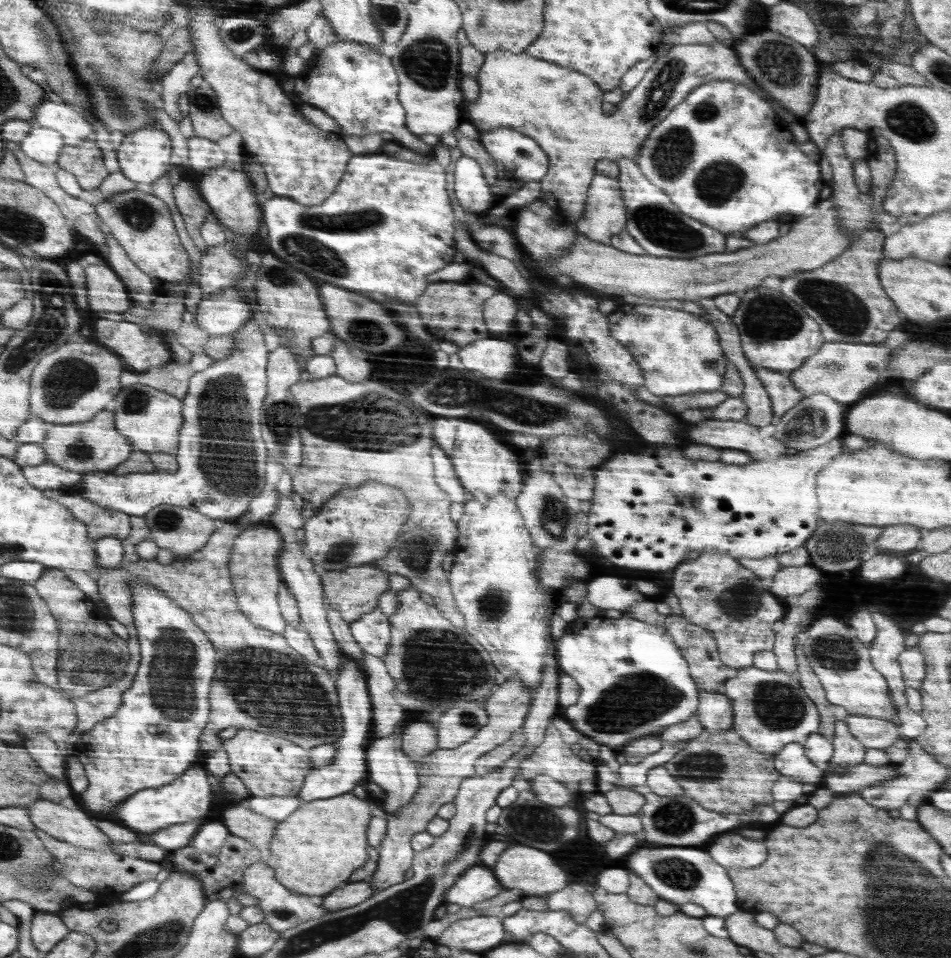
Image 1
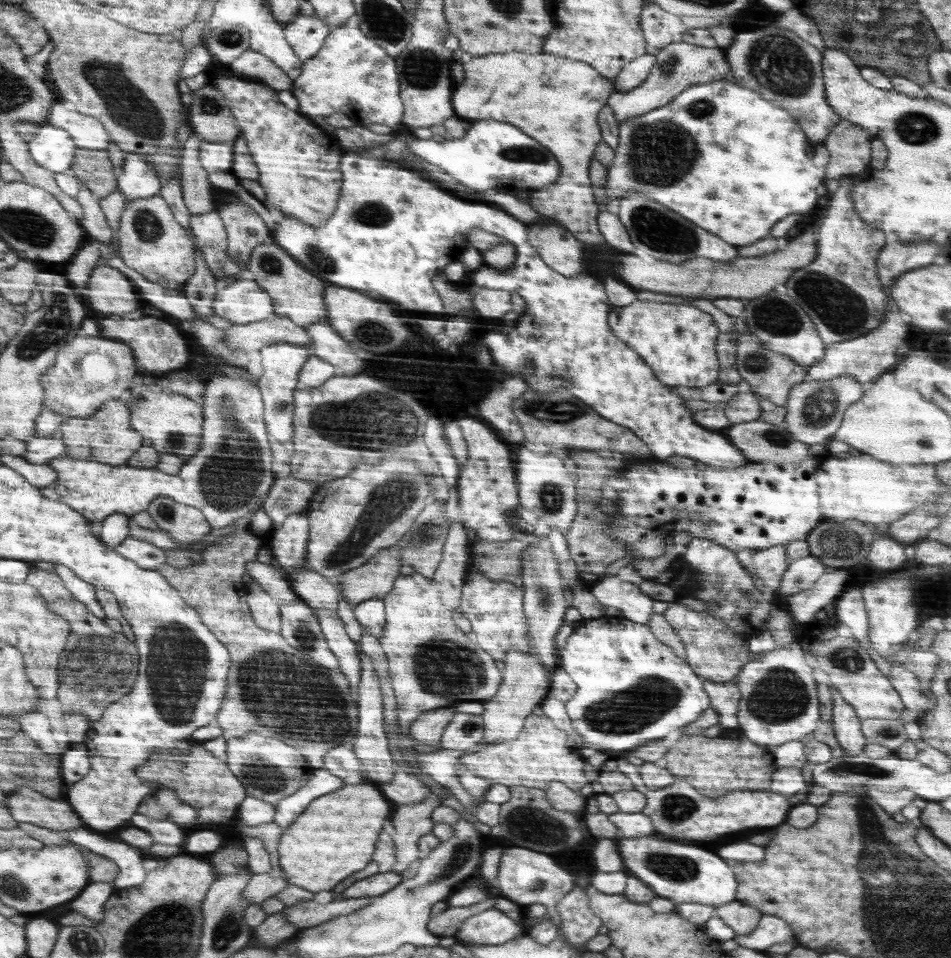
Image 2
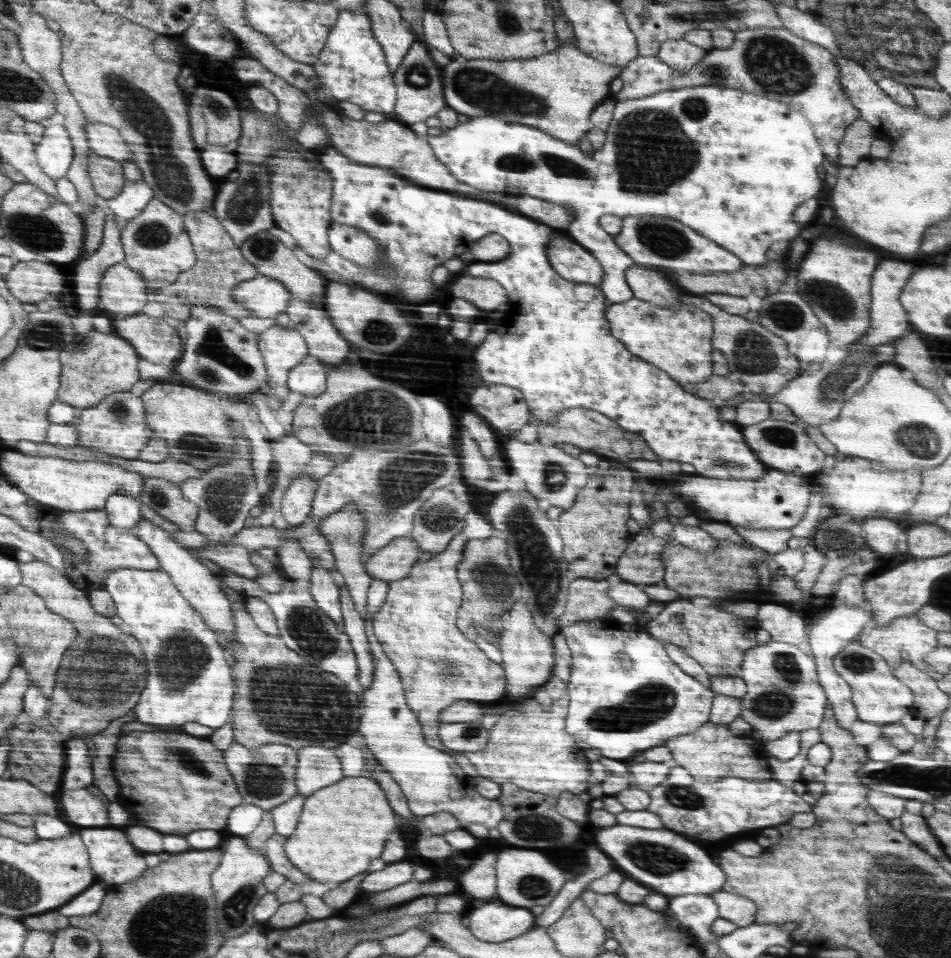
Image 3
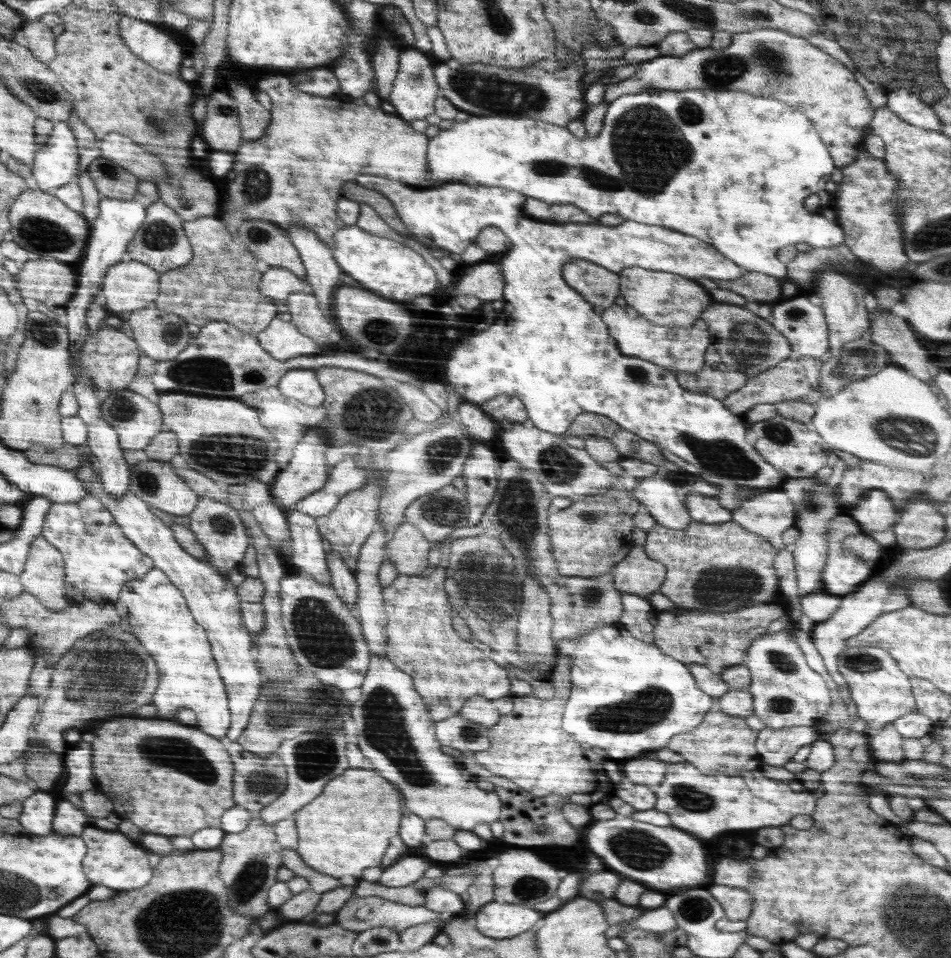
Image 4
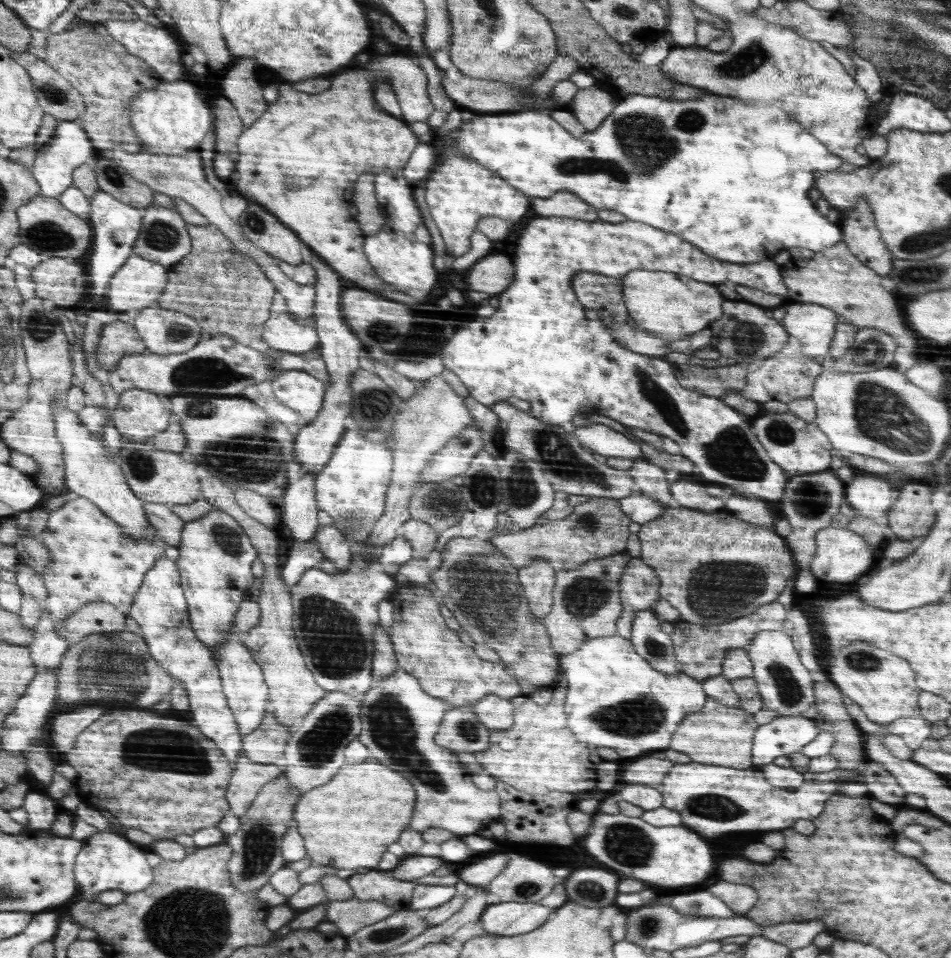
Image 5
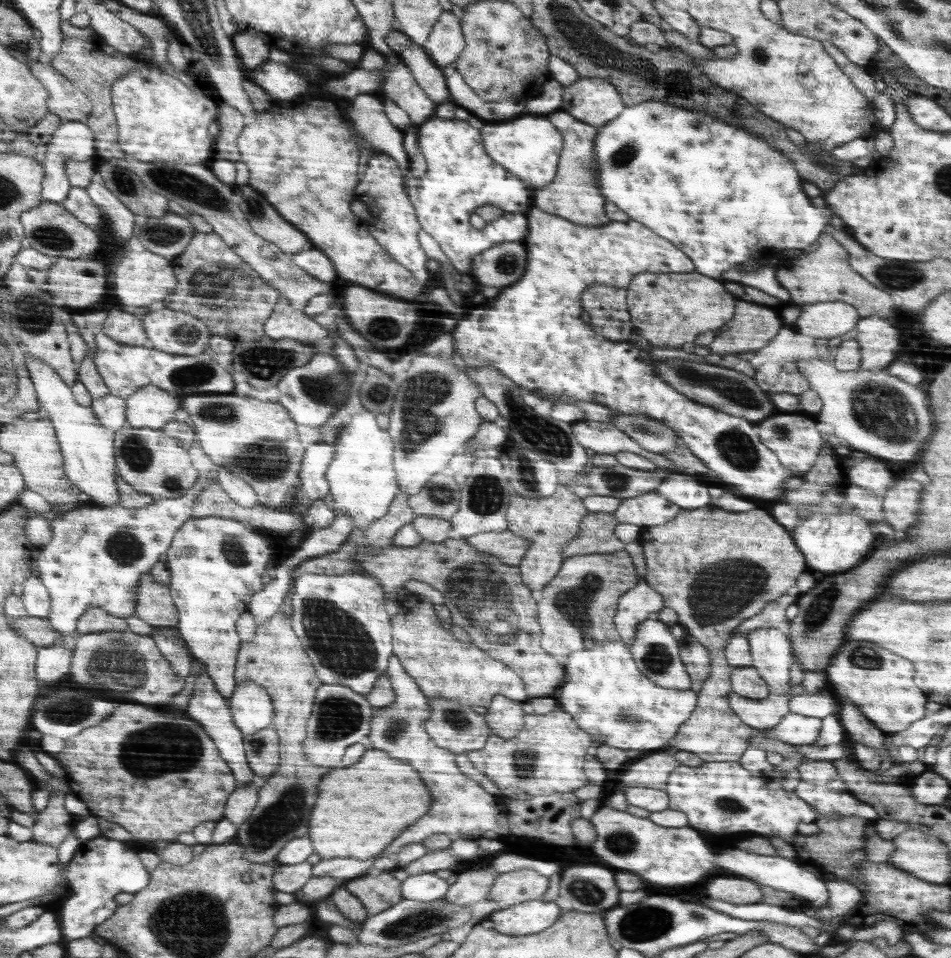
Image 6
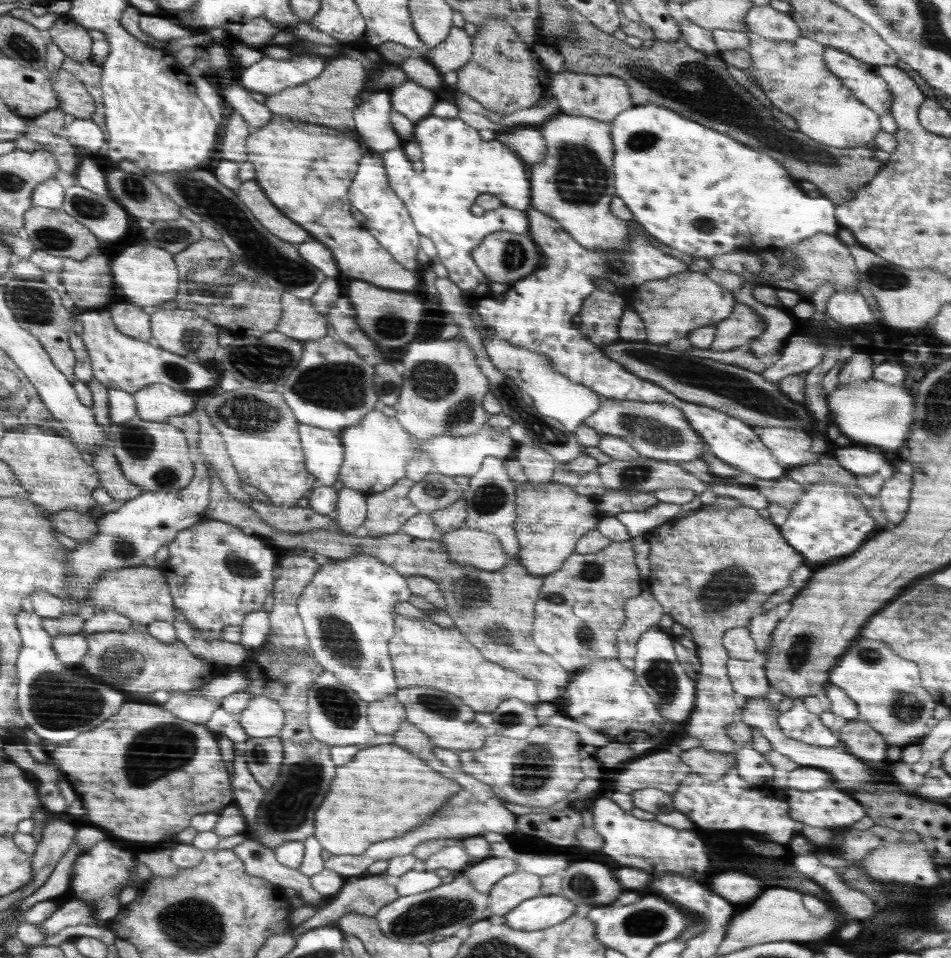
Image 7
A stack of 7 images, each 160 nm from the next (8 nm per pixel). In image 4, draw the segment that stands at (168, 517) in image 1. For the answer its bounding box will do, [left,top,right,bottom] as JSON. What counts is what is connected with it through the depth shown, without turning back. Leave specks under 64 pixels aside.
[129,458,198,516]

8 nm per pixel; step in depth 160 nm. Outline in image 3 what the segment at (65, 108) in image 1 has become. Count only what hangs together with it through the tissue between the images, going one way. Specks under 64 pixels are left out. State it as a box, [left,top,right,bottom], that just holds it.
[85,122,135,164]

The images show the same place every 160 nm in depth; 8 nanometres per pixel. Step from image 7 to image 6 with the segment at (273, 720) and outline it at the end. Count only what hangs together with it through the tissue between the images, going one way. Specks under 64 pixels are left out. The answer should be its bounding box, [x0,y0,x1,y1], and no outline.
[230,680,275,734]

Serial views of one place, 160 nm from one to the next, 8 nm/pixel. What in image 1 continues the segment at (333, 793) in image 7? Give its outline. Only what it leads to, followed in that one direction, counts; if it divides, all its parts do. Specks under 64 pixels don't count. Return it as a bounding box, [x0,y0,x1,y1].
[267,793,376,896]

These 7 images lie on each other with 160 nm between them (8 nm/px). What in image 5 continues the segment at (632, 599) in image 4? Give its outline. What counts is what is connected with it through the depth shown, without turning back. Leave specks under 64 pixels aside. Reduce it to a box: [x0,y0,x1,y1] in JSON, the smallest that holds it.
[629,608,678,674]

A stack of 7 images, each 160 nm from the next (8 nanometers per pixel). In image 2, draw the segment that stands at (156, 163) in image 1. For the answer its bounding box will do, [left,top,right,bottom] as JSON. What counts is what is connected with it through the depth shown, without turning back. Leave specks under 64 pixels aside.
[118,154,163,204]

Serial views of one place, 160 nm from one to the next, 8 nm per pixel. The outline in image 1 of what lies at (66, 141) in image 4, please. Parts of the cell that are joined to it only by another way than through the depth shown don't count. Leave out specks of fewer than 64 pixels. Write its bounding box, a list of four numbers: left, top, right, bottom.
[22,128,64,168]

